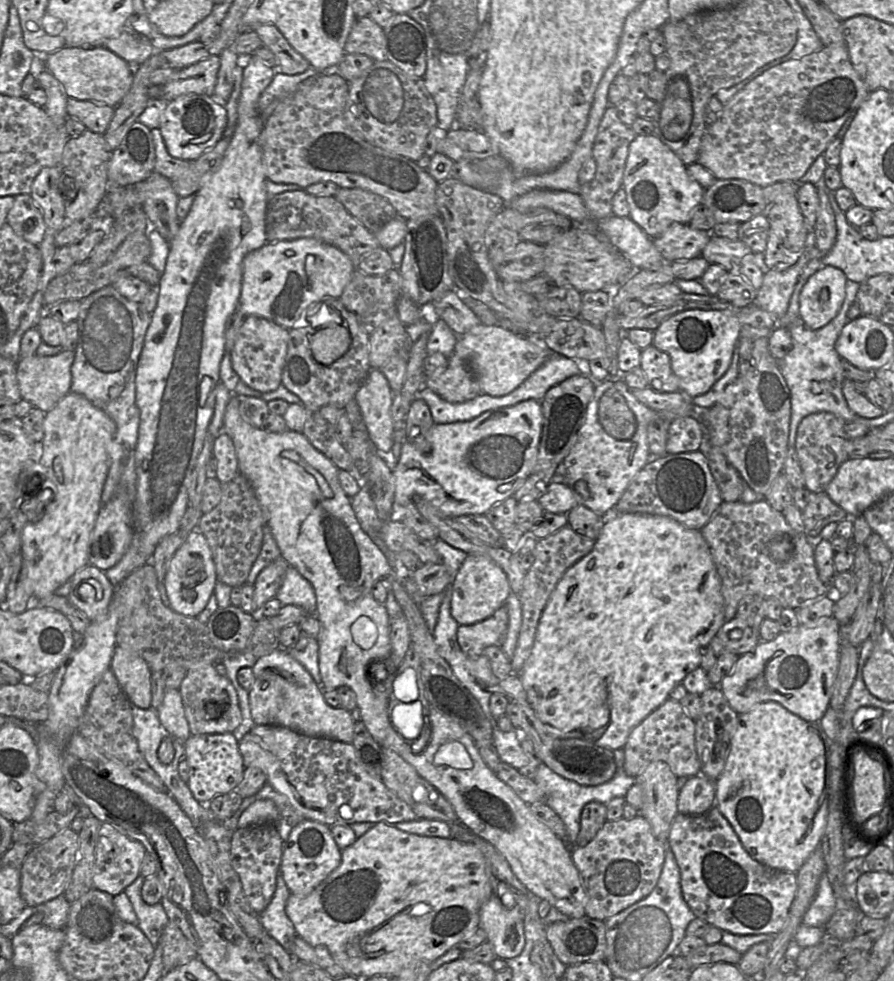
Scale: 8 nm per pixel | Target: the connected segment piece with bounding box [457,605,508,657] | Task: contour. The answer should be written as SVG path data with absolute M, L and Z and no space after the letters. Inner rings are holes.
M505 605L498 608L490 617L471 625L459 625L457 640L467 657L483 654L486 647L501 647L508 627L508 611Z

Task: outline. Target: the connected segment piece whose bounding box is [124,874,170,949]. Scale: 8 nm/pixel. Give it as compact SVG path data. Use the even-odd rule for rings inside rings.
M140 874L134 882L125 888L124 892L128 896L137 916L137 926L156 949L160 936L170 920L161 903L149 905L143 900L141 889L144 880L145 877Z

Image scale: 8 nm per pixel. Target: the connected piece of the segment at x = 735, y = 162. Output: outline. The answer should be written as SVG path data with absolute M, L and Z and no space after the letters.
M834 44L823 46L818 52L811 53L798 60L790 60L773 67L753 79L742 90L736 93L725 105L718 119L706 126L702 137L697 163L708 169L716 179L740 179L759 185L768 186L777 182L799 182L818 156L824 154L828 144L836 138L847 118L870 94L862 76L854 68L845 45Z

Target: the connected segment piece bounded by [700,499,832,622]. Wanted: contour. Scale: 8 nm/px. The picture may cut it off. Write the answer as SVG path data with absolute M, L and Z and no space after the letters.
M765 499L751 504L723 501L700 532L709 547L721 580L726 622L736 616L739 602L748 595L758 595L763 599L776 598L783 608L796 609L818 597L826 597L830 591L832 584L826 584L819 578L811 537L795 531L783 514L773 509Z

